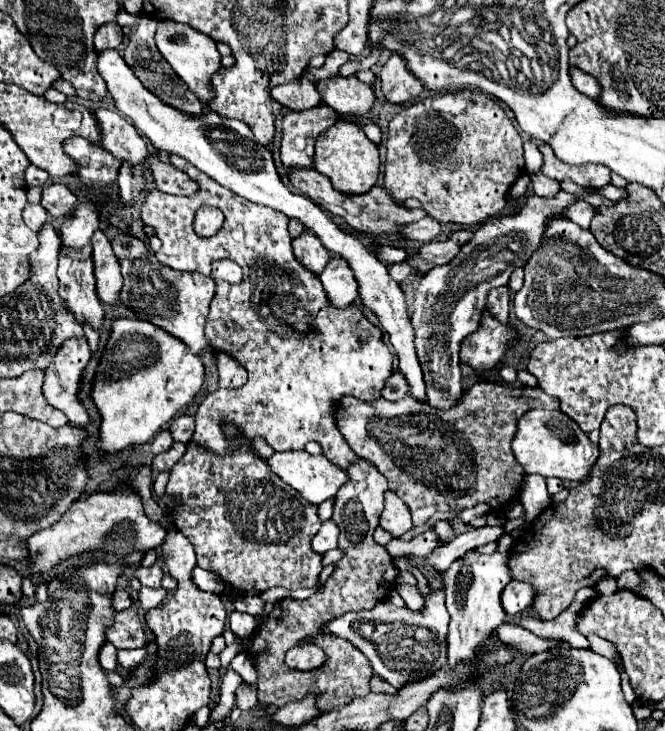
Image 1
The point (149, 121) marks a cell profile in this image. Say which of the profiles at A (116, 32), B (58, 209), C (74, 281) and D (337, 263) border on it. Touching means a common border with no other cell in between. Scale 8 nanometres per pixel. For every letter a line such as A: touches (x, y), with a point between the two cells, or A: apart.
A: touches (108, 48)
B: apart
C: apart
D: touches (351, 271)

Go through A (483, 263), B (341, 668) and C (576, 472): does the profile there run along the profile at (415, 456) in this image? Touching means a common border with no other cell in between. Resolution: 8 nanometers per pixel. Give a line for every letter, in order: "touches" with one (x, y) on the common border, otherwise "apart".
A: touches (445, 410)
B: touches (377, 470)
C: touches (516, 431)

